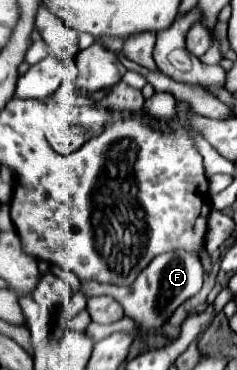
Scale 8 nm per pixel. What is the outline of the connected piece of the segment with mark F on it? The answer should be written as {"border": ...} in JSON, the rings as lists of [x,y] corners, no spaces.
{"border":[[[176,251],[152,259],[150,265],[136,277],[132,285],[118,287],[118,285],[102,285],[98,281],[86,281],[82,293],[86,297],[112,295],[124,307],[128,317],[138,325],[140,331],[156,331],[170,319],[170,315],[176,311],[178,305],[182,305],[186,299],[190,299],[200,291],[202,277],[204,277],[204,269],[200,261],[196,261],[196,257],[192,257],[190,253]]]}

